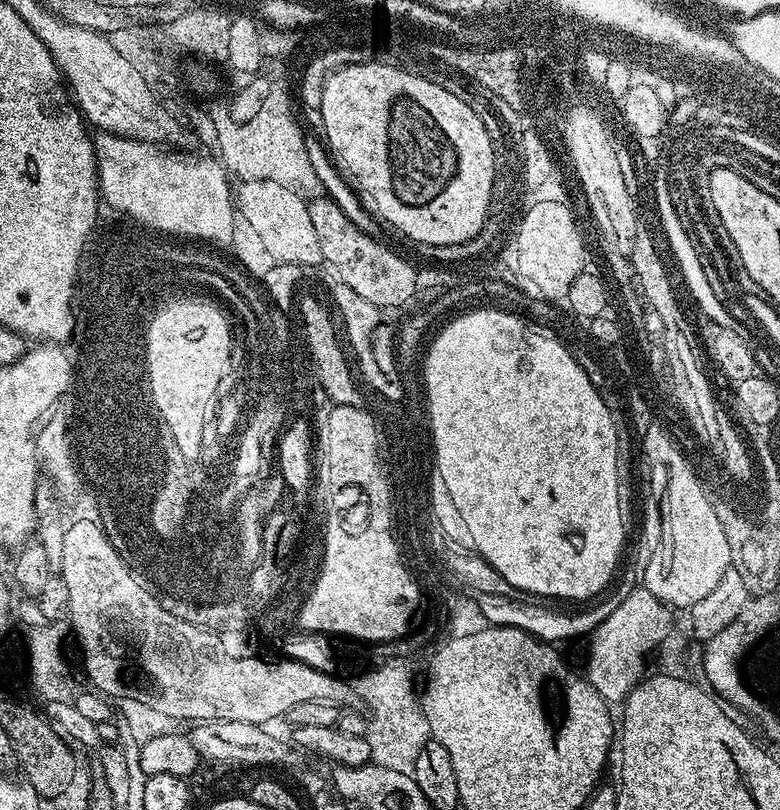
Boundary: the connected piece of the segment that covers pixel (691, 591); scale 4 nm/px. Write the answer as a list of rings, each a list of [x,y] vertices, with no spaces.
[[[680,448],[668,456],[668,516],[664,516],[664,544],[648,568],[648,584],[643,591],[650,593],[661,604],[672,608],[688,610],[702,599],[725,575],[724,564],[729,563],[726,535],[718,522],[713,497],[708,496],[702,481],[688,465],[689,457]]]

